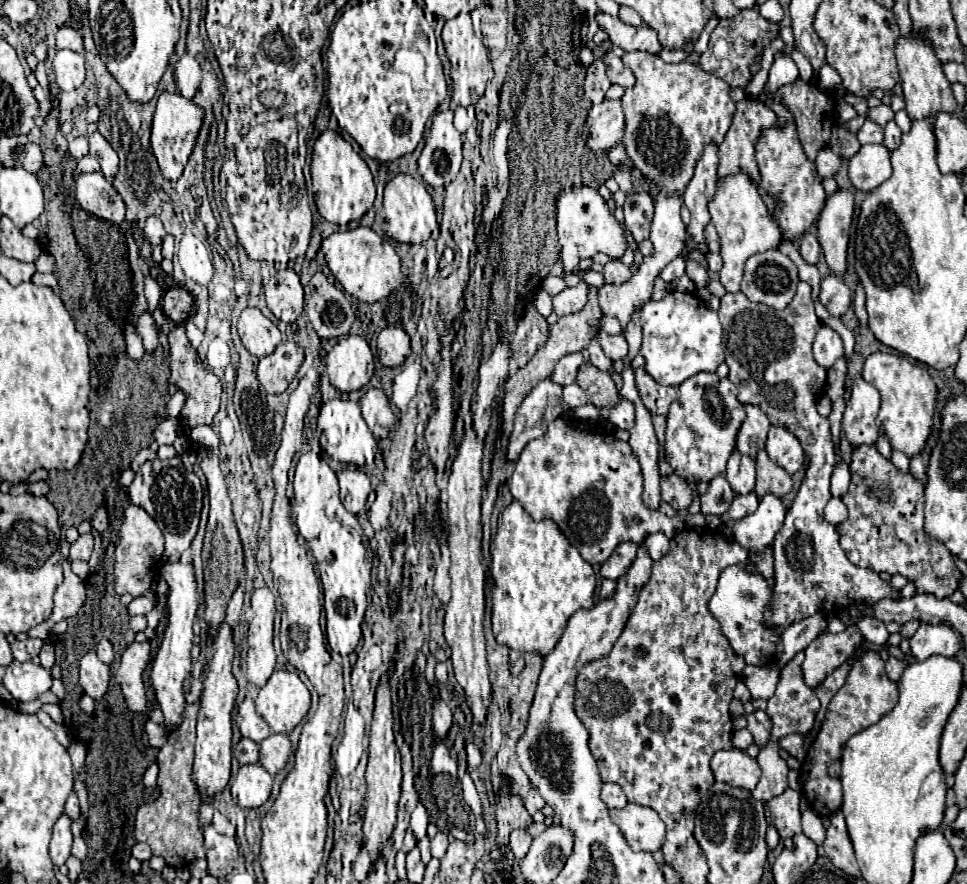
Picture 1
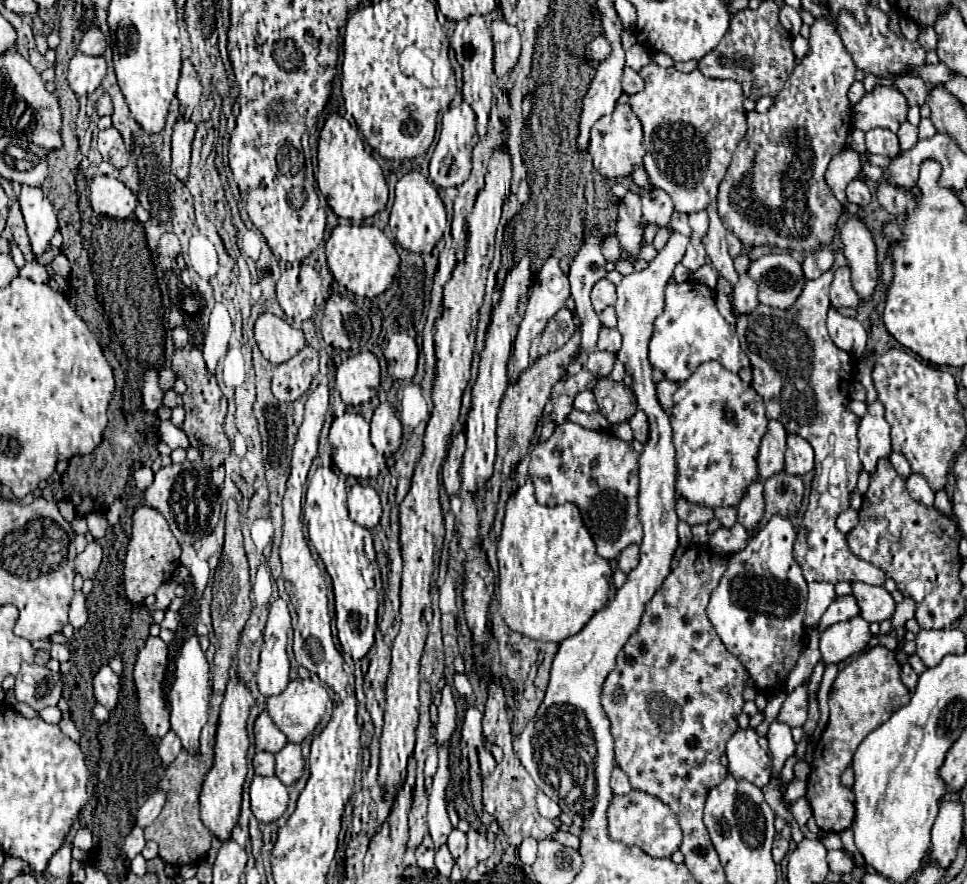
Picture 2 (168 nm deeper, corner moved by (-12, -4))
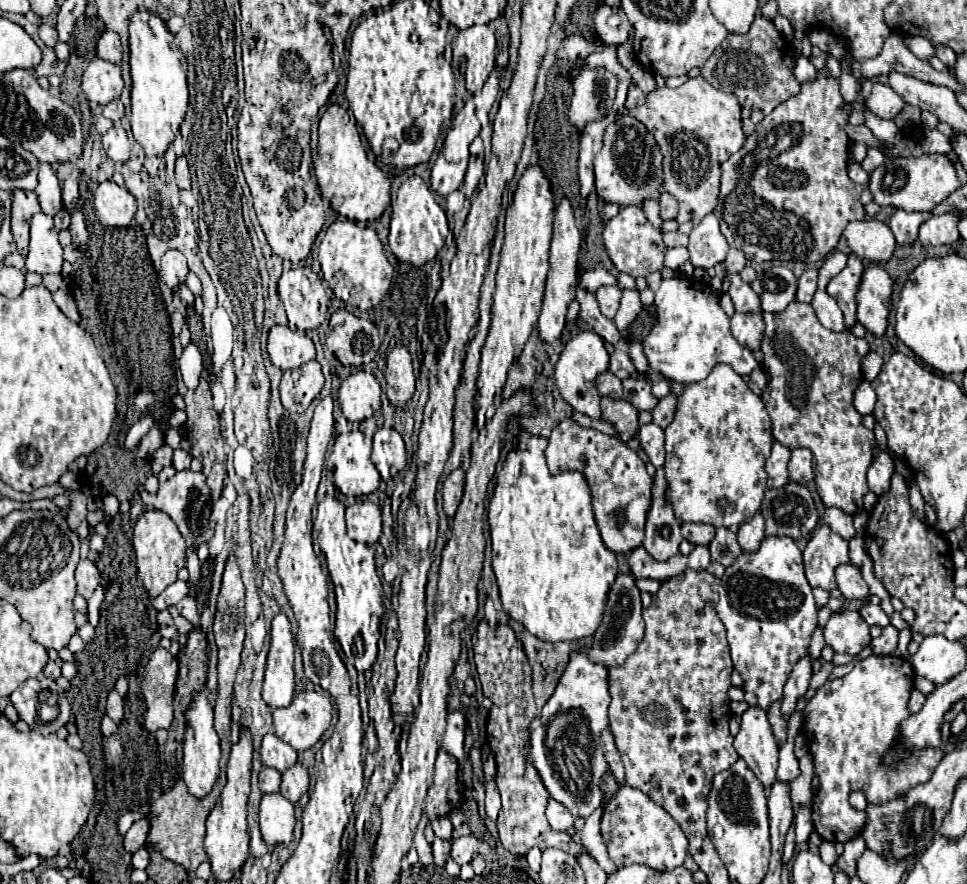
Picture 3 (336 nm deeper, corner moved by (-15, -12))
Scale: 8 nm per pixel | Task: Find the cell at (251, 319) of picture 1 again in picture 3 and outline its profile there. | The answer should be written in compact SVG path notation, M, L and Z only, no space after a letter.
M273 326L269 330L267 352L271 362L281 370L291 370L315 358L315 346L309 336L293 332L287 326Z

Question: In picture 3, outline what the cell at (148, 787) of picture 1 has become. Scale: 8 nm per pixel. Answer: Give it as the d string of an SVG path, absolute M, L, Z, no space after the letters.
M143 818L143 820L135 822L135 824L129 828L129 832L125 834L125 840L123 840L125 850L131 852L131 854L137 852L141 846L145 846L147 834L149 834L149 824L147 824L147 820Z

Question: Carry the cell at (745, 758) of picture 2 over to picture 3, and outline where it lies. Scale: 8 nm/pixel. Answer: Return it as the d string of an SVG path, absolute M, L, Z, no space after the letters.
M749 706L741 714L741 730L735 736L735 750L765 788L775 782L779 748L771 736L771 724L763 708Z

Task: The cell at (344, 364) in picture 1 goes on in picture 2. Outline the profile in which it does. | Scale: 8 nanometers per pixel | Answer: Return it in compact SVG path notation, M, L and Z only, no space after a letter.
M370 350L344 360L336 370L336 388L346 404L370 402L380 388L380 364Z

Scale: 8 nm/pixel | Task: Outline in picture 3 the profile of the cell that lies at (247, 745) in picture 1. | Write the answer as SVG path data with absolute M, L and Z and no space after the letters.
M263 768L259 774L259 788L263 794L273 794L279 792L279 784L281 784L281 774L273 768Z

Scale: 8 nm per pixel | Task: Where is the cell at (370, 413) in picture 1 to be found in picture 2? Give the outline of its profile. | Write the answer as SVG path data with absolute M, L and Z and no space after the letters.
M382 402L372 416L372 444L384 456L394 454L402 442L402 422L388 402Z

